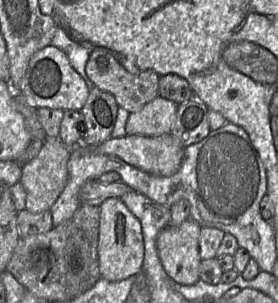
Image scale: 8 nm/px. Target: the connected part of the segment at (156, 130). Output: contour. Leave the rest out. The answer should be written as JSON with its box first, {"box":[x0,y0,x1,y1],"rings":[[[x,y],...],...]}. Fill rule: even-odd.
{"box":[126,96,177,137],"rings":[[[161,96],[155,97],[141,109],[130,113],[126,134],[155,137],[170,133],[177,108],[175,102]]]}

